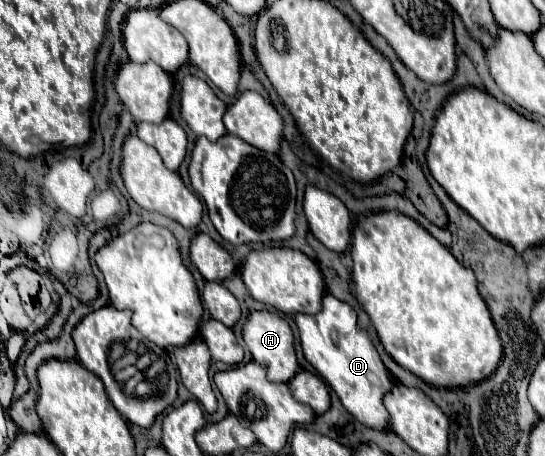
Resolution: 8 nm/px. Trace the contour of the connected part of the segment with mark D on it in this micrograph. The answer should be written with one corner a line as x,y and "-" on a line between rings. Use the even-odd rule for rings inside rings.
333,295
323,297
323,311
313,315
295,315
295,323
299,327
301,347
305,359
317,369
317,373
333,387
337,397
349,415
353,415
359,423
369,425
371,429
385,431
389,427
389,413
383,405
385,393
393,389
395,381
387,367
383,365
371,337
367,331
357,327
357,315
353,307
345,301
339,301
-
335,329
339,333
339,345
333,345
329,331

